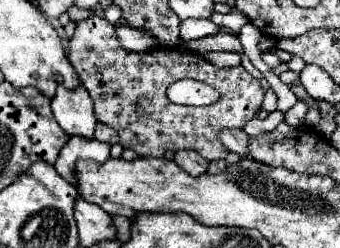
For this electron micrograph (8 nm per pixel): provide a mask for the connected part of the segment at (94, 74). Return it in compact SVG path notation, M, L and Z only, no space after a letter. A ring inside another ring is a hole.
M91 16L87 20L77 22L75 34L69 40L69 62L75 68L81 84L91 94L91 100L95 104L97 120L111 126L119 134L121 146L135 150L139 156L159 158L167 150L175 152L175 150L181 150L181 148L189 148L189 150L197 150L207 160L225 158L225 154L227 154L225 146L223 146L223 156L217 156L219 150L221 150L221 142L217 140L217 132L221 128L243 128L245 122L251 120L255 116L255 112L261 108L263 98L265 98L265 90L263 90L261 82L255 76L251 76L243 66L217 68L211 62L207 62L203 56L189 54L181 48L179 50L177 48L171 48L171 50L169 48L155 48L155 52L143 52L143 54L127 52L117 42L115 26L109 24L101 16ZM181 78L203 78L205 84L219 90L221 98L211 106L179 106L179 104L173 104L173 102L169 102L165 90Z

